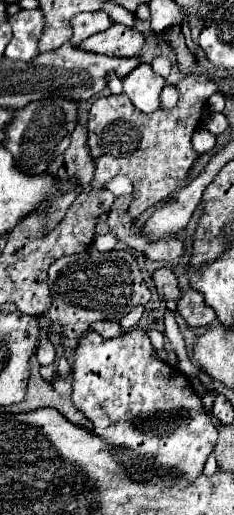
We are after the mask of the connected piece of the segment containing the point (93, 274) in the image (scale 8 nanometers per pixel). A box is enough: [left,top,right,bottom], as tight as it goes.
[43,247,151,339]

